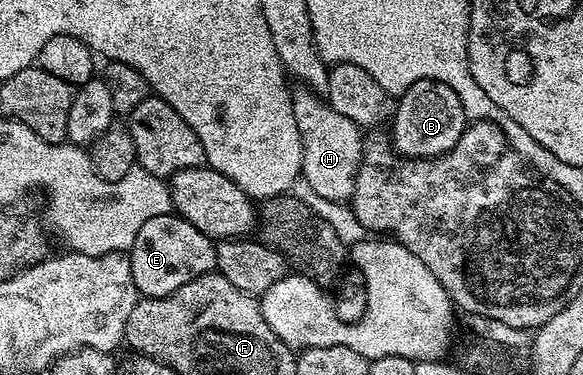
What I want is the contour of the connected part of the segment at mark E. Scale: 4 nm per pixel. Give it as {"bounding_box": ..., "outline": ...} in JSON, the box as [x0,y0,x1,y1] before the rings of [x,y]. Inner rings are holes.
{"bounding_box":[128,212,217,298],"outline":[[[168,212],[159,214],[155,218],[150,218],[148,222],[143,222],[139,234],[135,234],[135,242],[130,246],[128,253],[129,265],[131,266],[131,278],[135,278],[135,286],[142,297],[163,298],[170,296],[179,286],[187,286],[195,278],[203,274],[214,271],[217,267],[217,244],[203,230],[195,230],[191,222],[187,222],[183,217]]]}

